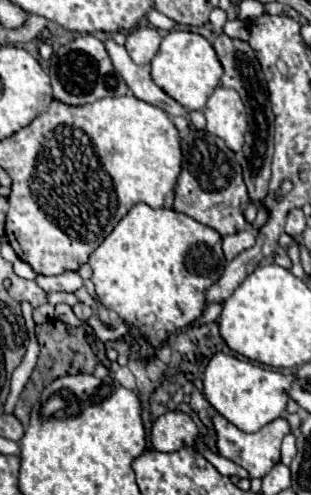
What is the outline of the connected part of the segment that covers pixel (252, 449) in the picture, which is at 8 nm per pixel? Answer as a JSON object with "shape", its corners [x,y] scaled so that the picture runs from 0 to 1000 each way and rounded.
{"shape":[[[695,832],[682,836],[682,853],[688,853],[695,877],[701,877],[701,889],[695,889],[701,917],[746,929],[765,941],[778,941],[804,966],[849,966],[875,949],[875,941],[900,933],[900,893],[932,873],[926,853],[913,844],[894,844],[855,861],[842,861],[830,873],[810,873],[810,877],[778,873],[772,865],[740,857],[727,844],[714,844]]]}

